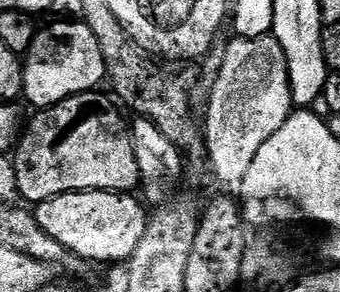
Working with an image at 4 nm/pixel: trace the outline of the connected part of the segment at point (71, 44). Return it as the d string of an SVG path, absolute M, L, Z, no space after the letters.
M81 21L52 22L38 32L31 43L28 53L23 57L21 88L23 97L34 110L50 109L63 99L74 97L80 93L92 93L98 88L100 81L106 80L103 55L99 51L99 43L95 43L95 35Z

